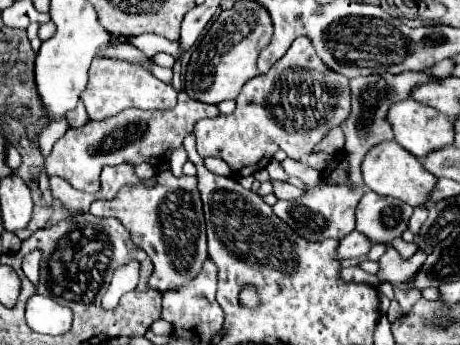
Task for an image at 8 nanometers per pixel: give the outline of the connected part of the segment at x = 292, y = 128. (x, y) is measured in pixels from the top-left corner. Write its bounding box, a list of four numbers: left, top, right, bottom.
[194,38,350,176]

